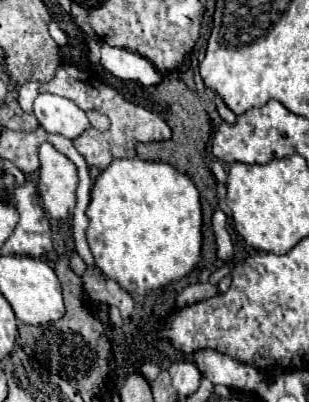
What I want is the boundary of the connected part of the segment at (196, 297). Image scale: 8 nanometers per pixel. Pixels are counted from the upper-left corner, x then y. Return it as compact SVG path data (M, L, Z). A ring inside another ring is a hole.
M204 282L204 284L190 284L188 288L184 288L176 298L176 308L184 308L184 306L190 306L190 304L196 304L200 300L206 300L206 298L212 298L218 294L218 288Z

